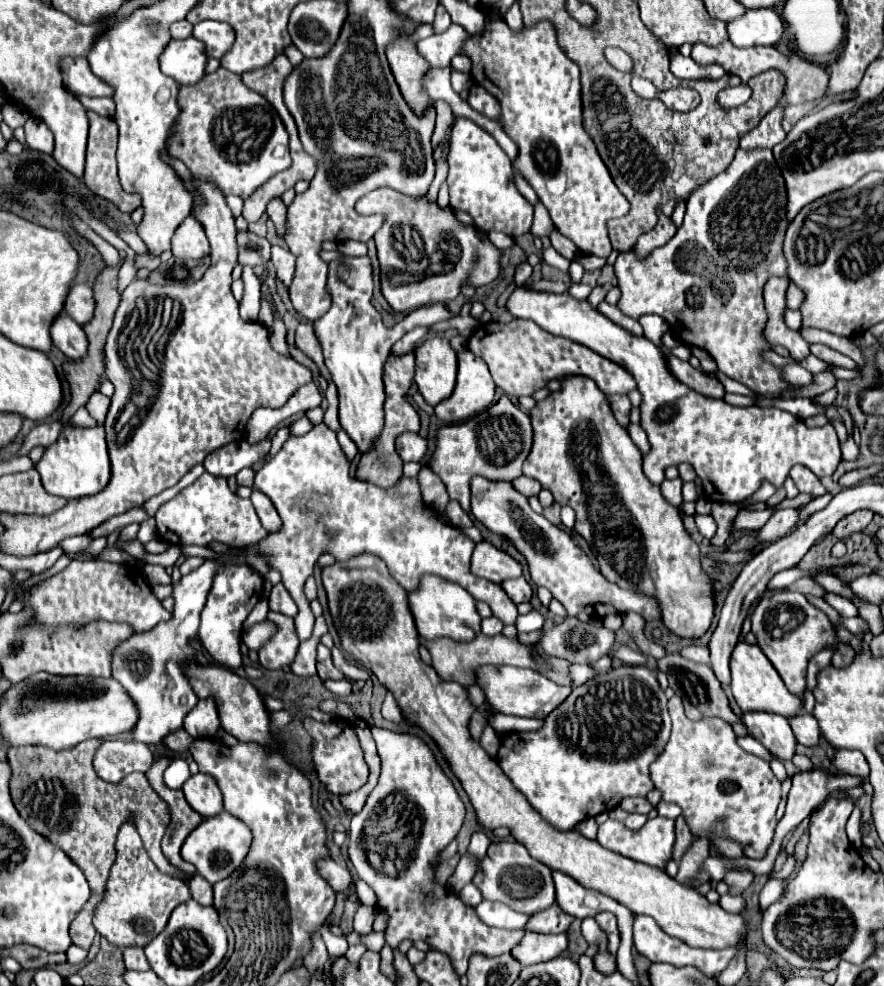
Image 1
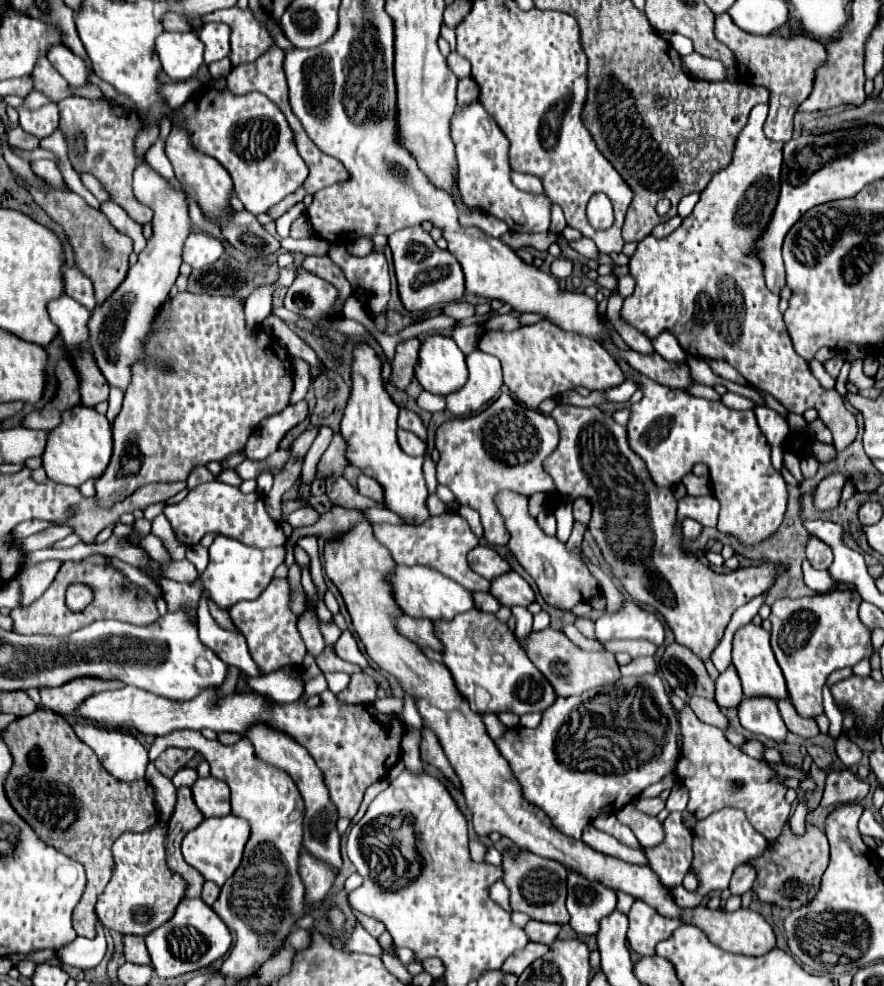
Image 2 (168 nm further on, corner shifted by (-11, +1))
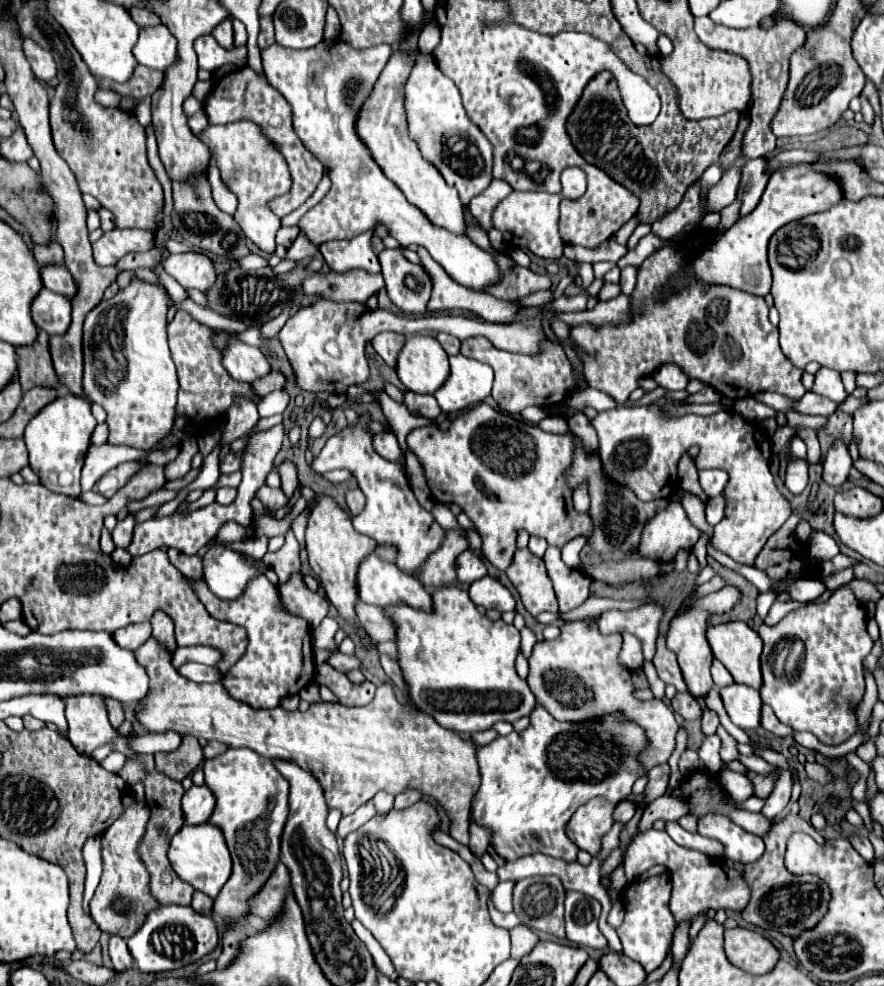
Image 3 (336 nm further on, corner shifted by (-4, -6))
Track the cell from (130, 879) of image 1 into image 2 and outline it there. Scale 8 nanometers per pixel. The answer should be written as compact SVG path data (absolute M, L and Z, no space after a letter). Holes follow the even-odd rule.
M159 823L151 831L123 833L113 847L115 871L105 891L97 901L97 915L103 927L121 935L149 935L175 915L177 905L185 899L187 883L179 873L173 873L165 861L167 825Z

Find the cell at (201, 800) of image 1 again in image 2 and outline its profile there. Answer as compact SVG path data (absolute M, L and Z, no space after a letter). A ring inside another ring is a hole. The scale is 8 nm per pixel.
M197 779L197 783L191 787L193 799L201 813L205 817L225 817L231 813L231 803L229 803L229 787L215 779Z

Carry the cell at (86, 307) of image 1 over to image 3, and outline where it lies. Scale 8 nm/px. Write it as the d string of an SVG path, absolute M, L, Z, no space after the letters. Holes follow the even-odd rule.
M48 264L48 266L40 266L40 276L42 276L42 284L44 288L64 294L68 298L72 298L72 294L76 292L76 284L72 282L72 276L68 274L66 266L62 264Z

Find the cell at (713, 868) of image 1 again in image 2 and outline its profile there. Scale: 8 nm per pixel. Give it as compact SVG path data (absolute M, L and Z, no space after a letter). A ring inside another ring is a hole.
M743 863L733 871L729 890L733 895L743 895L753 887L755 879L757 879L757 869L751 863Z

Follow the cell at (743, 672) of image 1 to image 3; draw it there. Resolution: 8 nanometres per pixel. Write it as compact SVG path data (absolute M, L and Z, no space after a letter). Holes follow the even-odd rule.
M742 620L736 622L726 622L726 624L716 624L708 626L706 630L706 640L712 648L712 654L716 660L720 660L728 672L734 676L734 682L746 684L746 686L756 686L760 688L760 654L762 654L762 642L760 636Z

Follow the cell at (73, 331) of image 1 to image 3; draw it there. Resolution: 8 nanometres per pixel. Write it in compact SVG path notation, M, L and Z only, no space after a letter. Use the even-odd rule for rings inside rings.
M42 288L36 298L32 300L32 320L38 328L46 330L50 336L54 334L64 334L68 330L70 318L70 300Z

